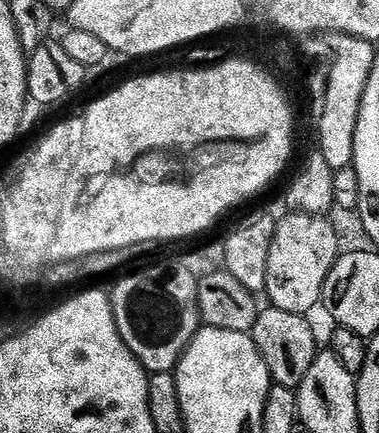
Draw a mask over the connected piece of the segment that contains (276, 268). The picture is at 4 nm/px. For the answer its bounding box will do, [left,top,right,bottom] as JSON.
[264,211,340,315]

